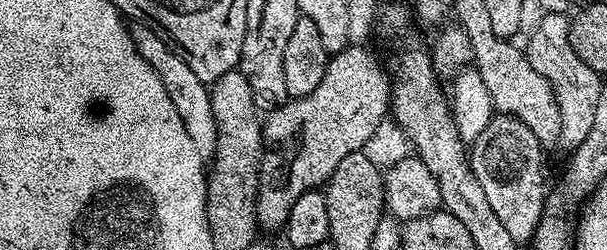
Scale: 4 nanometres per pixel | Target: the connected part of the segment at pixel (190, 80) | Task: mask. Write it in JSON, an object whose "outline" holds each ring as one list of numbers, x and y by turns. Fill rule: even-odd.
{"outline":[[135,26,130,29,130,34,135,39,139,52,149,62,151,69,163,79,163,85,169,94,169,102,173,102,173,106,185,126,185,132,189,134,189,138,193,138,200,154,205,158,211,158,217,146,217,123,214,122,209,85,201,78,197,78,197,74,193,74,193,70,189,70,189,66,185,66,183,59,157,35,154,27]]}

